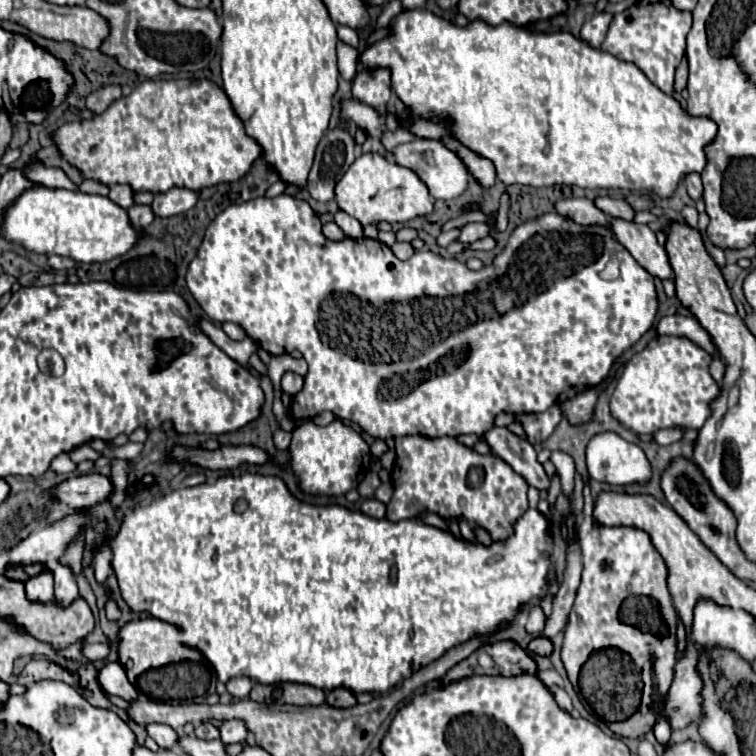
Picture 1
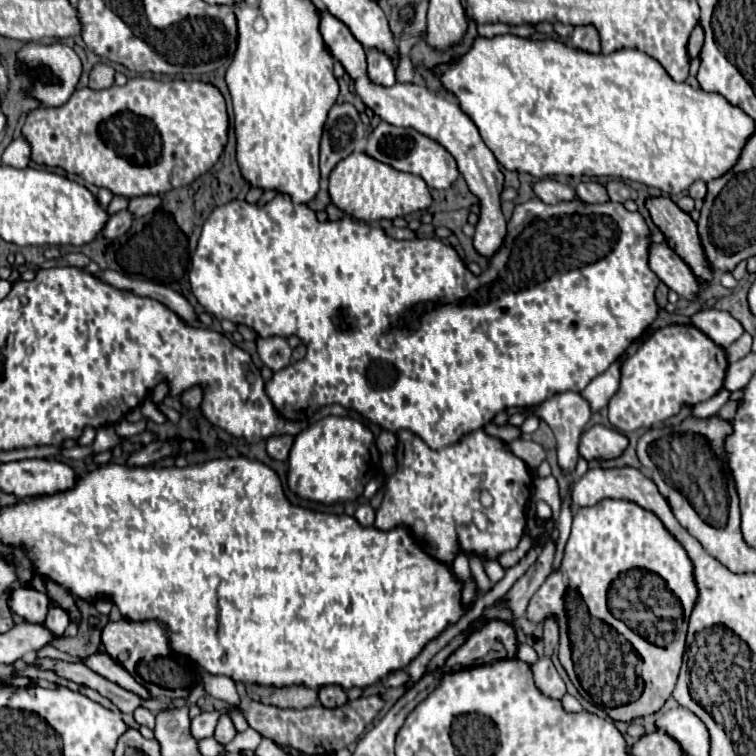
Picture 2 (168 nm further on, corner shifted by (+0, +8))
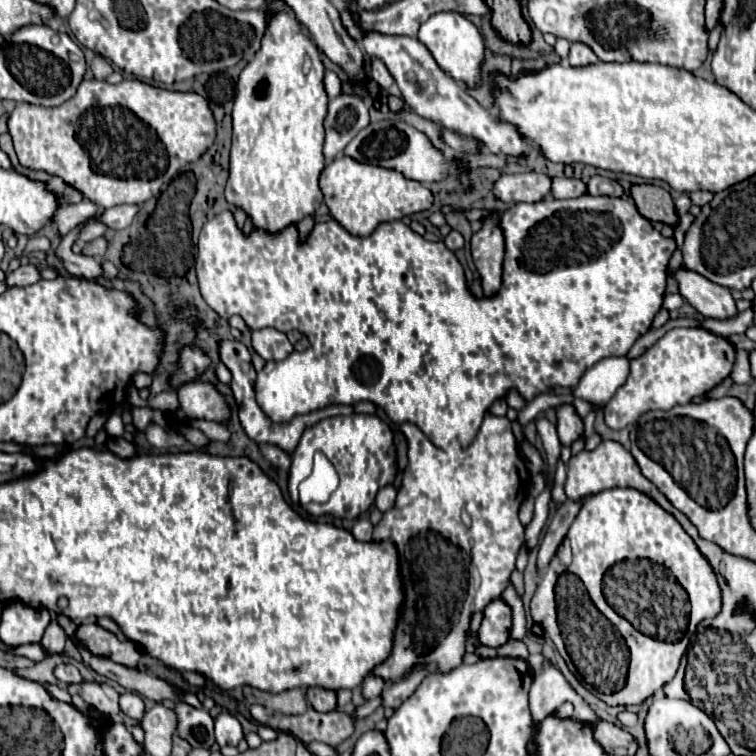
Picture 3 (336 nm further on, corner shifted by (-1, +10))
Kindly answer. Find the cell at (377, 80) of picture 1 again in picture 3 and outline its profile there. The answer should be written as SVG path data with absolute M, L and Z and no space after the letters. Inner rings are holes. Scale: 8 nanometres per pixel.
M373 58L373 66L371 66L371 78L383 88L391 88L393 86L393 76L389 76L389 70L385 68L385 64L381 64L381 60Z

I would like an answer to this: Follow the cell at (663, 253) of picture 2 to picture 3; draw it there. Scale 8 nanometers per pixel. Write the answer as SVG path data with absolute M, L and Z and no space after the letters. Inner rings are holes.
M679 268L671 274L679 282L679 292L691 306L695 306L703 316L715 320L727 320L737 316L737 304L727 288L705 280L701 274L687 268Z

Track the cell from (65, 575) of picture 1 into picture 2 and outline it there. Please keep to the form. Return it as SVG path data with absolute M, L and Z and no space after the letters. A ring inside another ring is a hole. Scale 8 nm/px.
M50 602L50 608L48 608L48 616L46 616L44 626L46 626L48 630L52 630L54 634L60 636L60 634L64 634L68 622L70 622L68 612L66 612L64 608L60 608L56 602Z

